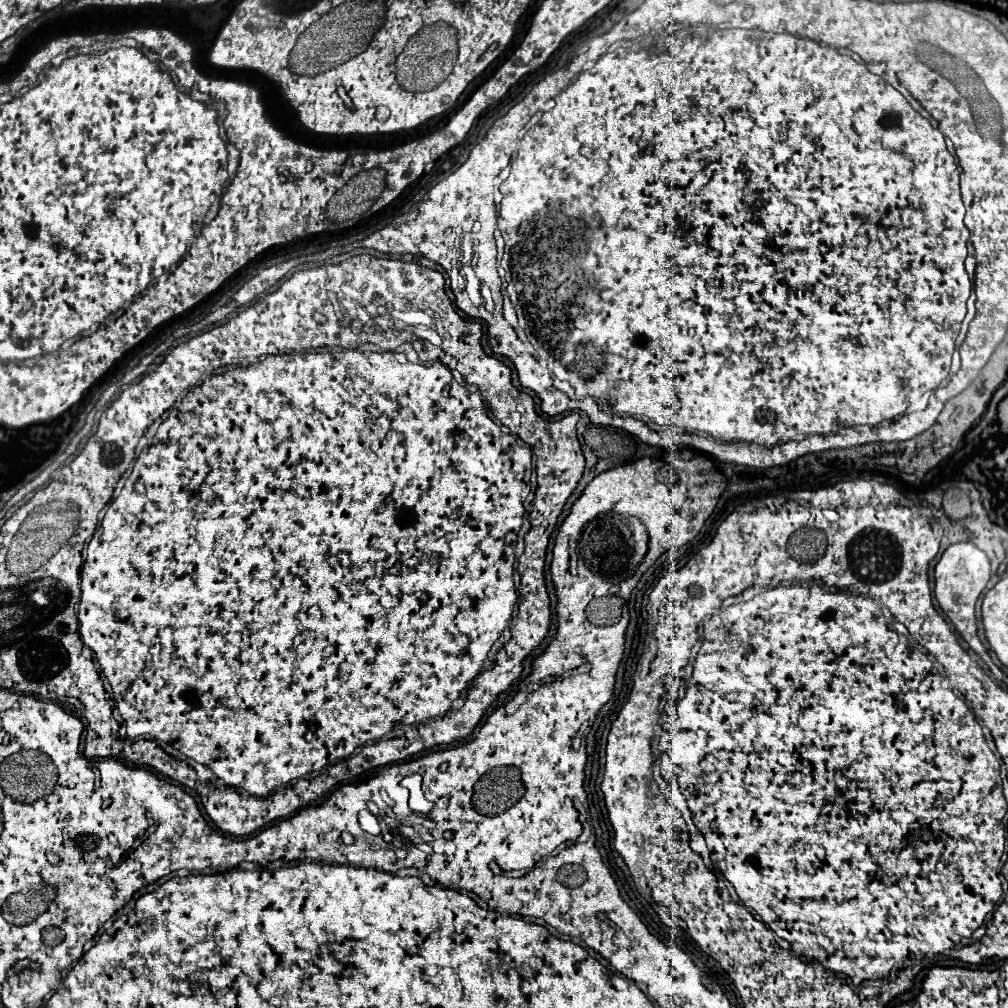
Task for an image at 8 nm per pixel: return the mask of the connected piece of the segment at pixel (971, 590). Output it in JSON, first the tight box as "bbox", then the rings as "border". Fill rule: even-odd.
{"bbox":[934,541,990,659],"border":[[[968,541],[954,543],[942,553],[940,561],[936,563],[934,575],[936,575],[934,595],[938,599],[938,605],[948,615],[948,619],[952,621],[952,625],[956,627],[960,637],[970,645],[970,649],[974,649],[982,659],[990,659],[986,649],[978,641],[978,635],[976,635],[978,627],[976,627],[976,615],[974,615],[974,603],[976,603],[978,595],[984,591],[984,587],[986,587],[986,583],[990,579],[990,561],[988,561],[988,557]]]}

